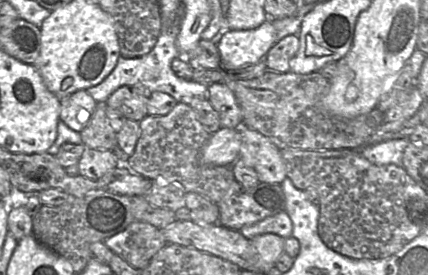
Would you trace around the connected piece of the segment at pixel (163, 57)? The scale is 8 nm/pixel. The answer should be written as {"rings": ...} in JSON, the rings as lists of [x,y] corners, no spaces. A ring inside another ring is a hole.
{"rings":[[[179,17],[166,30],[161,26],[161,33],[153,47],[147,54],[140,57],[120,56],[112,72],[99,84],[88,88],[86,91],[97,103],[105,103],[108,97],[122,86],[142,87],[150,92],[164,92],[174,97],[178,102],[190,104],[194,97],[207,97],[208,86],[187,80],[176,75],[171,64],[175,58],[180,56],[177,47],[177,36],[180,31]]]}

